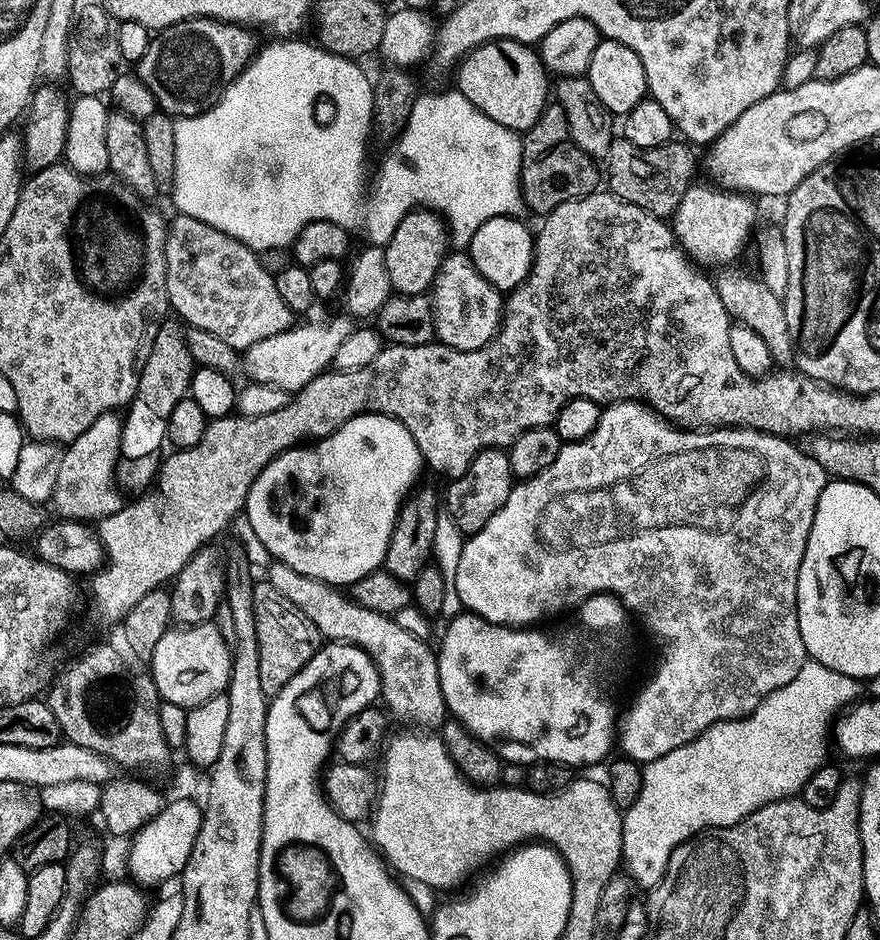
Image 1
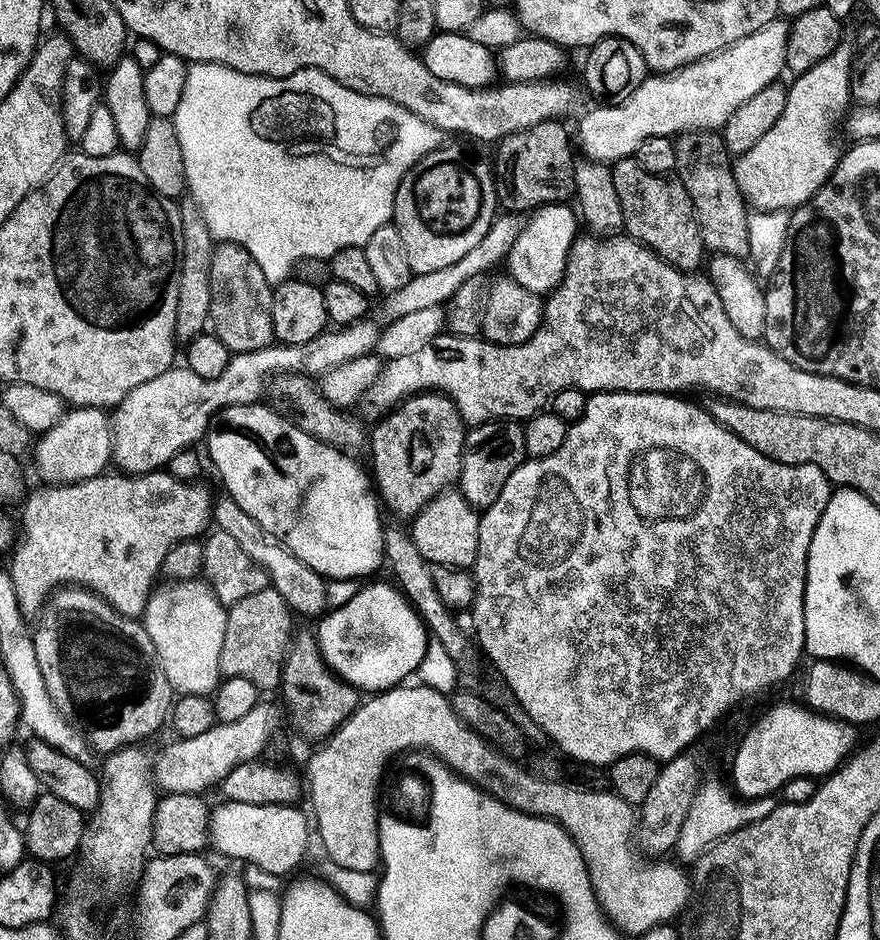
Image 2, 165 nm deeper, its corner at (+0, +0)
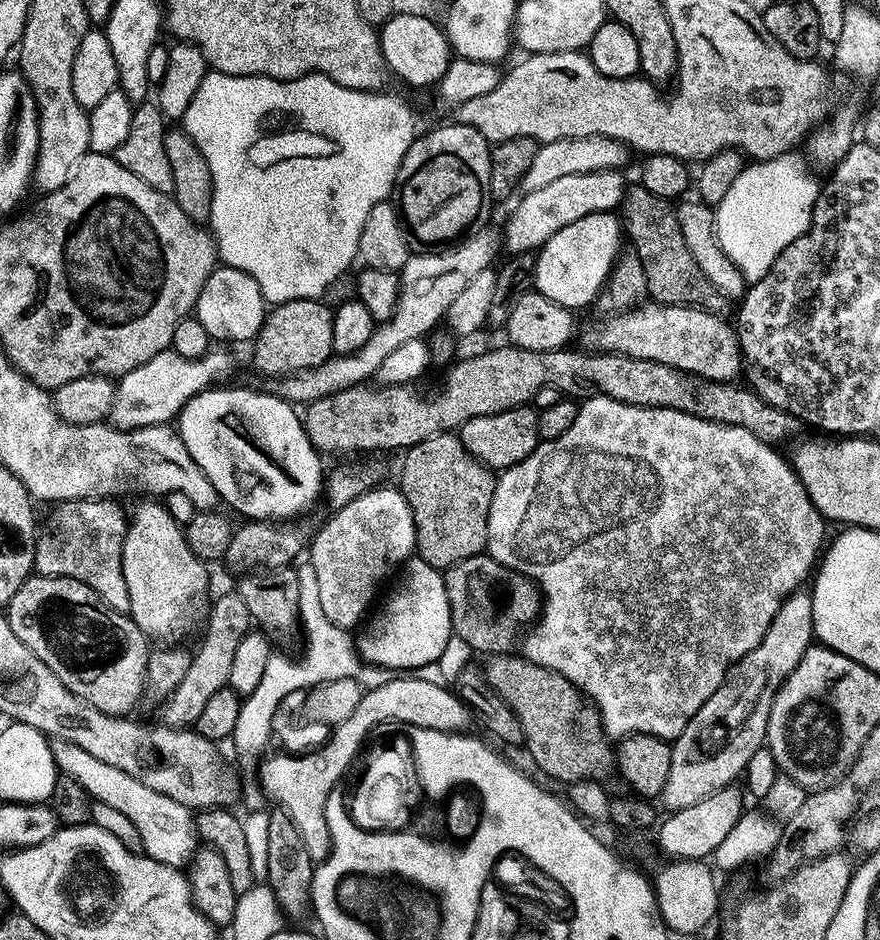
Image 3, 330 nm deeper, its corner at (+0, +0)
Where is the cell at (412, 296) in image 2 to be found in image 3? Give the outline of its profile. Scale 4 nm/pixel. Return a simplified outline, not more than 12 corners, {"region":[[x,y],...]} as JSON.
{"region":[[620,170],[569,174],[523,193],[509,253],[539,250],[562,226],[619,209]]}

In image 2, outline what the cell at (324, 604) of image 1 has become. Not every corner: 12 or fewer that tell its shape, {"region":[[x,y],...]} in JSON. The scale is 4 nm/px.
{"region":[[232,496],[212,520],[266,570],[297,617],[325,611],[325,579]]}

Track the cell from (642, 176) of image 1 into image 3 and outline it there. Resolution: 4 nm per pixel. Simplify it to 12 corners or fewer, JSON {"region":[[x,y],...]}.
{"region":[[638,182],[618,209],[658,304],[720,310],[673,201]]}

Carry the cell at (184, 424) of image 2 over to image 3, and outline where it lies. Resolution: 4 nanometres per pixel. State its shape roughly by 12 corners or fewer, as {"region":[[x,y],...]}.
{"region":[[495,234],[409,255],[391,318],[358,351],[283,377],[307,406],[371,381],[402,342],[427,337],[470,278],[493,263]]}

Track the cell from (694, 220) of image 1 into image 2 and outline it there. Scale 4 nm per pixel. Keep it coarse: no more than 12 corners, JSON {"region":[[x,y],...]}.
{"region":[[851,43],[787,85],[774,126],[735,157],[753,209],[801,208],[842,155]]}

